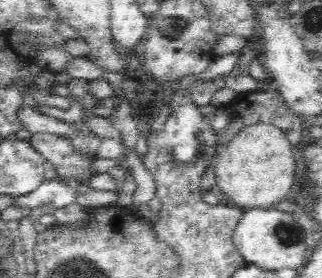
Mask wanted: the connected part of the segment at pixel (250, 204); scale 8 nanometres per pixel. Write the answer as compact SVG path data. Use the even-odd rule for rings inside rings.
M254 125L241 129L240 132L219 150L217 162L214 164L216 190L225 201L233 202L241 210L277 206L289 192L295 180L296 162L292 154L291 143L283 131L271 125Z

